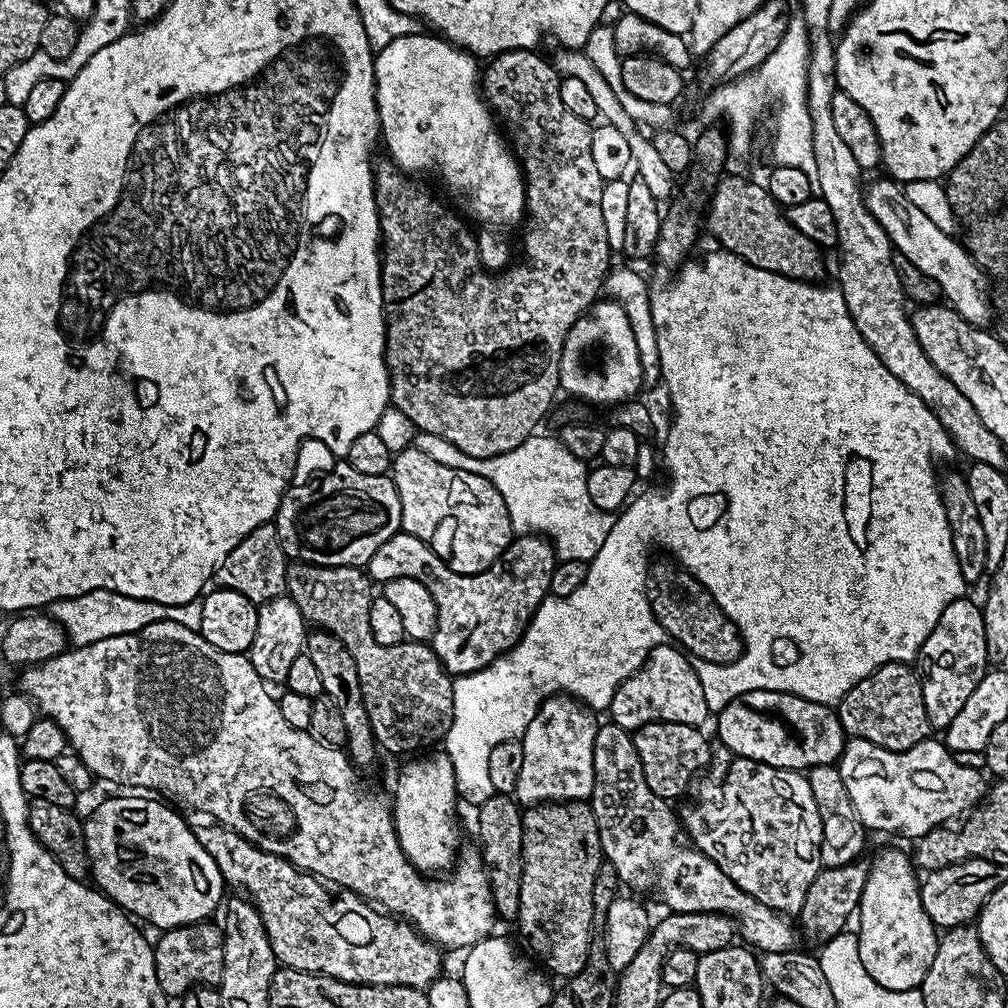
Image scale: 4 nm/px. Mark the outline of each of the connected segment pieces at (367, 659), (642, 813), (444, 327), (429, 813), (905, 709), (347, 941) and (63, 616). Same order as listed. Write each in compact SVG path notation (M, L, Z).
M292 562L289 563L288 573L286 574L286 594L292 599L294 606L298 606L298 610L302 610L304 619L309 625L319 626L323 631L334 634L334 638L338 638L338 642L342 642L342 646L346 646L346 650L350 650L350 658L354 658L354 666L358 666L358 682L362 686L362 698L366 706L366 714L370 718L372 733L374 734L377 745L379 745L383 751L385 748L388 752L408 752L404 754L416 754L421 750L431 749L433 746L439 745L441 741L443 741L444 736L448 733L450 726L454 722L453 677L442 666L442 662L437 658L434 654L434 650L427 643L405 642L402 644L395 644L394 646L382 646L382 642L377 642L377 640L374 639L374 630L370 630L370 606L372 605L372 597L374 595L374 584L364 568L351 568L350 566L318 566L317 564Z
M611 722L601 723L596 729L594 738L594 790L590 797L592 813L598 822L600 850L605 861L613 864L621 885L637 888L640 892L656 892L656 896L668 907L672 914L681 912L721 912L732 917L738 925L739 935L744 935L743 943L751 946L757 953L791 952L797 947L798 928L792 924L787 915L775 912L770 906L758 902L746 890L742 890L713 860L706 858L688 835L681 817L669 801L658 798L650 786L646 786L646 774L642 774L642 758L638 758L638 750L632 741L632 733L622 726Z
M519 48L509 52L500 52L487 61L482 72L482 95L489 108L502 121L503 127L508 127L514 155L522 165L524 173L524 207L526 209L526 227L524 232L524 264L513 263L505 267L499 274L489 274L480 263L480 251L476 245L473 229L467 223L463 224L444 204L439 204L424 188L415 184L415 179L409 178L401 172L395 164L377 163L374 168L376 178L376 209L380 215L380 234L382 237L382 263L380 265L380 281L384 287L384 303L386 305L386 331L384 334L384 361L388 364L388 378L390 381L391 407L402 410L410 422L421 432L434 434L462 450L474 458L486 458L506 454L514 450L526 438L537 431L540 419L552 408L552 399L560 387L560 359L562 346L566 334L574 326L578 317L584 315L593 304L597 303L602 292L604 277L610 271L608 255L610 249L606 238L606 222L602 218L602 190L605 180L598 174L594 154L590 150L592 145L593 125L589 121L578 118L571 110L566 110L560 93L561 75L551 63L548 64L540 57L539 51L531 48Z
M428 750L405 760L408 761L401 766L400 777L396 780L396 796L394 792L391 799L392 820L396 823L400 849L417 872L447 873L455 865L461 851L460 824L456 821L458 797L454 762L450 762L448 753L443 750Z
M907 663L883 664L868 676L868 737L866 742L891 752L910 750L918 742L929 739L934 729L922 702L922 686L915 667Z
M193 811L187 817L192 833L198 838L198 842L202 842L206 854L214 858L225 885L229 889L236 888L232 890L243 890L247 899L255 904L266 926L270 946L283 967L293 968L299 972L315 972L318 976L329 976L347 984L410 986L421 990L427 989L441 975L441 949L432 941L425 940L408 921L373 906L364 897L356 896L352 892L340 890L335 893L337 896L331 896L328 893L329 885L319 876L295 868L290 861L254 846L246 838L242 838L242 834L238 834L225 824L215 822L204 824L204 820L206 821L205 813L197 811Z
M90 590L81 596L69 600L58 600L51 605L50 615L64 627L73 645L102 642L102 638L114 638L118 634L134 634L154 622L169 620L178 622L178 626L186 626L186 630L200 631L202 626L202 606L199 599L191 600L178 606L166 606L149 600L130 598L126 594L118 594L110 590Z

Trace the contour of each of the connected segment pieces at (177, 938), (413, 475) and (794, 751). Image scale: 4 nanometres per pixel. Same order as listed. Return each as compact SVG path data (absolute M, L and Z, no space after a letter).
M212 922L187 924L181 928L170 928L159 933L160 941L155 941L152 953L154 954L154 970L158 974L158 986L164 991L165 997L182 998L191 990L201 986L219 985L224 973L224 933Z
M416 447L395 453L390 473L402 502L401 529L428 544L450 570L463 576L486 571L514 539L506 502L491 480L461 468L442 466Z
M754 690L742 694L717 713L716 720L718 720L716 730L719 743L726 745L735 757L760 761L778 769L804 772L823 764L836 764L840 755L844 753L846 733L837 713L829 705L810 702L785 692Z

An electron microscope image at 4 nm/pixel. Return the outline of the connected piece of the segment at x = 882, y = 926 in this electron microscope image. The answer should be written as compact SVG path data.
M884 848L873 860L870 860L866 890L862 890L858 909L858 920L859 916L858 954L862 958L862 966L866 966L866 974L870 974L870 978L874 978L874 982L878 982L878 986L886 990L901 992L919 988L926 978L926 970L930 970L930 962L934 962L938 929L930 922L926 910L922 910L918 869L909 853L907 856L900 848Z

